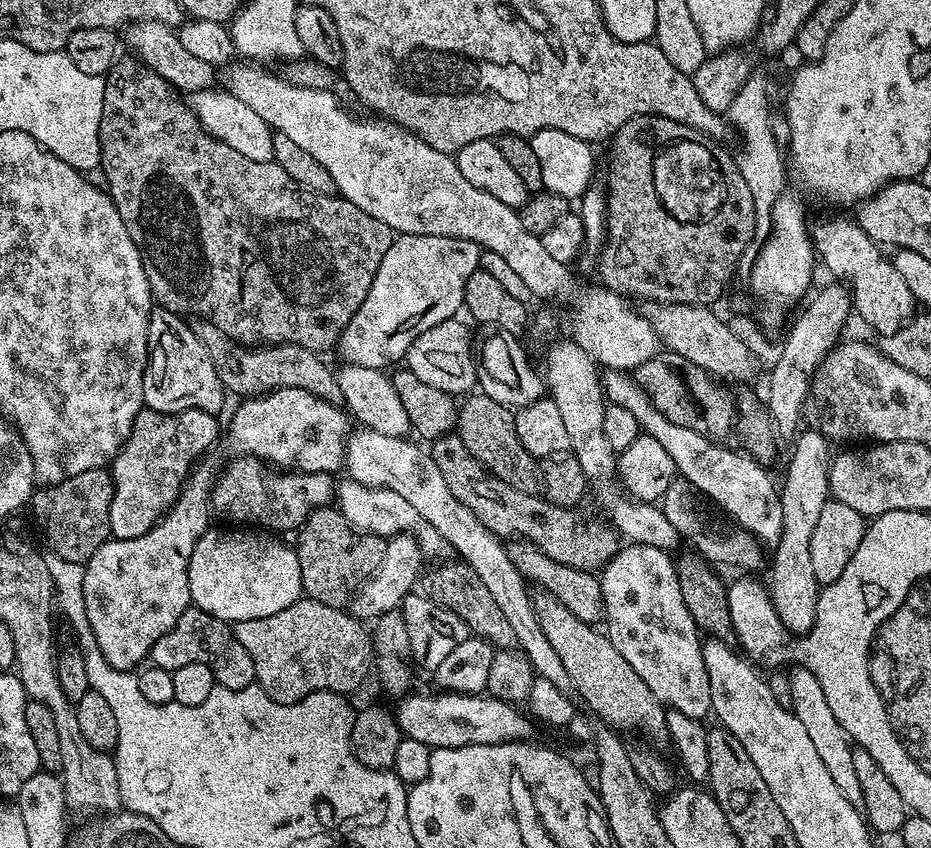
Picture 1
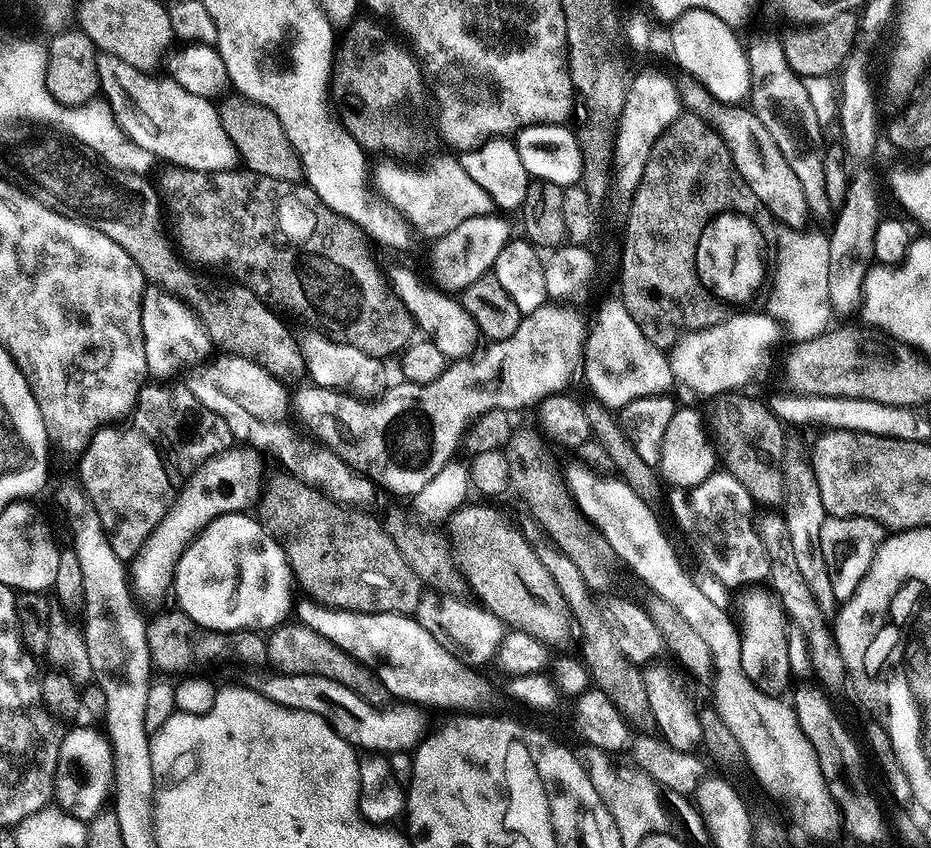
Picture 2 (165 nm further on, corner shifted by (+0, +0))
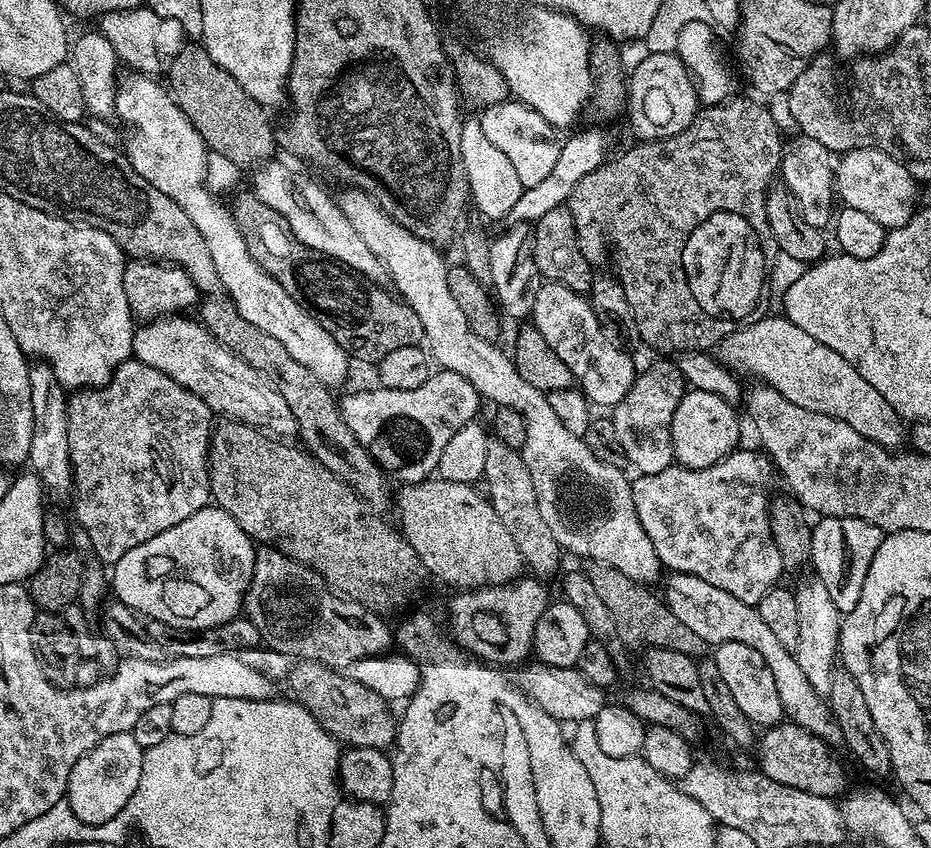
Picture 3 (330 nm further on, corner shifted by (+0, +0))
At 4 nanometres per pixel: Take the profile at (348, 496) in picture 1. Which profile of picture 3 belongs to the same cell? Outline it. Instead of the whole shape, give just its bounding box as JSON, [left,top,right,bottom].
[132,318,297,438]

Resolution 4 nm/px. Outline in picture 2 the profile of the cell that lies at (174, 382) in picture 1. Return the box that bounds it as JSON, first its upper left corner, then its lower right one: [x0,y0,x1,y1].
[142,286,214,382]

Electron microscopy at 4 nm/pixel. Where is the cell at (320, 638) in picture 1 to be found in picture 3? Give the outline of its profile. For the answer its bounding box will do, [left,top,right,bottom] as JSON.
[288,659,398,750]

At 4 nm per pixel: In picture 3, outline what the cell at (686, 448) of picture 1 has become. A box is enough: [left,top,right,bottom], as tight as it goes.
[531,278,638,406]

